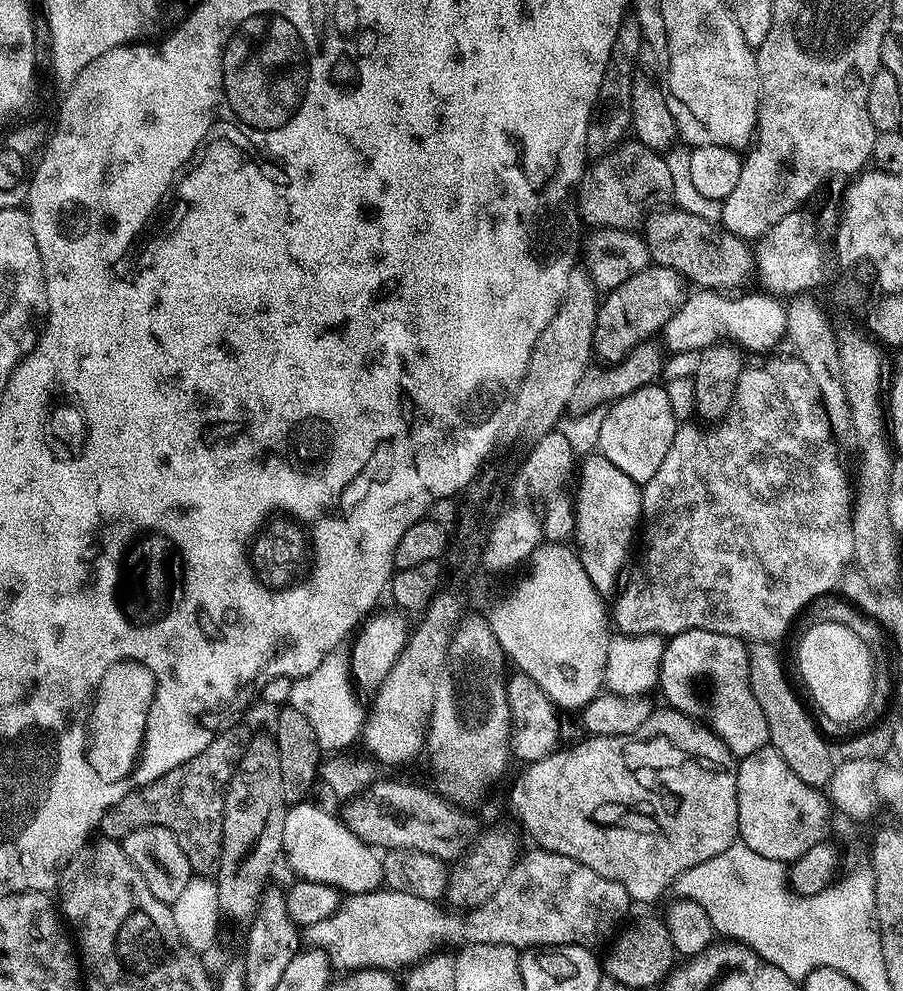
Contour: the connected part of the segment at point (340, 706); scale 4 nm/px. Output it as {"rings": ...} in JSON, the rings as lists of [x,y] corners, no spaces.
{"rings":[[[337,650],[328,653],[328,657],[318,666],[318,670],[309,676],[298,676],[293,679],[288,704],[298,714],[303,714],[306,722],[314,726],[314,738],[318,742],[321,753],[340,754],[352,743],[361,739],[364,731],[365,705],[356,701],[356,692],[350,660],[343,651]]]}

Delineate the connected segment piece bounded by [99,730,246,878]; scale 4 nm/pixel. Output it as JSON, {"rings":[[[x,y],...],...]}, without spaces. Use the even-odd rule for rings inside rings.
{"rings":[[[232,731],[217,732],[202,754],[194,754],[190,762],[182,762],[174,766],[174,770],[162,774],[162,778],[126,793],[104,813],[99,831],[107,839],[122,842],[126,834],[136,828],[151,824],[166,826],[166,830],[178,838],[178,846],[182,846],[182,854],[186,854],[193,873],[204,878],[215,877],[220,868],[222,850],[224,795],[246,747],[245,741],[240,741],[239,734]]]}

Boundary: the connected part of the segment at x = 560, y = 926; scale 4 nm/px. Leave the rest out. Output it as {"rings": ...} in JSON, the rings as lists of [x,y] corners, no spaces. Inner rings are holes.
{"rings":[[[537,847],[531,851],[525,851],[517,859],[502,886],[494,890],[490,899],[476,908],[467,909],[463,914],[456,914],[460,916],[452,916],[448,920],[447,907],[439,908],[441,905],[437,901],[418,898],[414,894],[391,890],[353,892],[341,899],[338,908],[328,918],[322,918],[322,922],[314,922],[314,926],[303,929],[303,943],[321,948],[333,969],[345,968],[343,971],[351,974],[362,968],[411,969],[420,961],[447,949],[444,947],[448,944],[448,936],[456,946],[513,944],[517,950],[525,950],[539,949],[541,946],[580,945],[592,950],[596,948],[595,944],[603,942],[604,936],[611,937],[625,923],[624,915],[628,907],[633,907],[634,901],[621,884],[610,878],[602,878],[602,874],[594,874],[590,866],[582,866],[582,862],[566,858],[566,854],[554,854]]]}

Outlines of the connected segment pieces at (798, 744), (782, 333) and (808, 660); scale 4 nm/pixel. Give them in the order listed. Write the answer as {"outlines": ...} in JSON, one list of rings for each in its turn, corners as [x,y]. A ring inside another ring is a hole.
{"outlines":[[[[752,642],[748,647],[748,677],[750,690],[754,690],[754,698],[758,698],[758,706],[762,706],[762,714],[766,714],[768,738],[771,747],[782,754],[786,766],[802,778],[810,786],[824,790],[832,780],[834,759],[822,733],[816,729],[814,721],[808,717],[802,701],[796,697],[794,689],[788,685],[788,676],[784,673],[784,664],[780,661],[780,652],[775,643]]],[[[711,288],[692,290],[687,293],[682,306],[666,322],[662,329],[663,347],[669,352],[692,352],[699,354],[704,348],[717,343],[721,338],[727,338],[737,345],[743,346],[749,353],[771,353],[779,340],[786,336],[785,305],[771,294],[760,296],[740,296],[731,300],[731,295],[721,294]]],[[[822,622],[808,627],[812,628],[805,630],[796,648],[796,668],[817,710],[832,724],[851,726],[868,700],[868,676],[872,673],[870,650],[864,651],[863,644],[847,632],[846,626]]]]}

